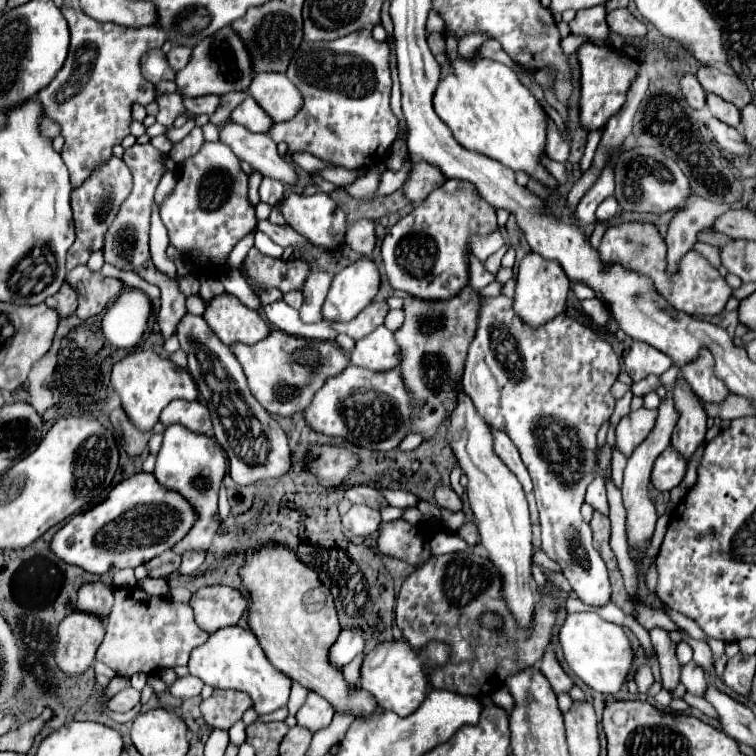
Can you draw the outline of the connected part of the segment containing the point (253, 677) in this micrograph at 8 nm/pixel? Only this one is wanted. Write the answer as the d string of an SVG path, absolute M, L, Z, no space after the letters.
M238 625L222 627L216 633L210 635L210 639L196 647L188 661L190 675L200 677L206 685L212 685L214 689L238 689L252 697L254 709L264 715L272 713L288 703L290 697L290 685L292 681L274 669L274 665L264 655L258 639L250 629L242 629Z

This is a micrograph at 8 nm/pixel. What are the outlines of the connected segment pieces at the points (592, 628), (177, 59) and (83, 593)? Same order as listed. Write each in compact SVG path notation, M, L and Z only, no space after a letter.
M568 613L560 629L560 643L570 669L598 693L618 693L634 671L634 651L624 627L604 621L596 613Z
M172 47L170 53L166 55L168 65L170 65L174 71L186 67L186 61L190 59L190 51L192 51L190 47Z
M86 583L78 591L78 605L76 609L82 613L90 613L94 617L100 617L102 621L108 621L110 609L112 609L112 587L104 583Z

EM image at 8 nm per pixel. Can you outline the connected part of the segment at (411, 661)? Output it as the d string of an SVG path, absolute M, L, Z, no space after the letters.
M388 641L384 645L376 645L362 663L362 673L360 673L360 687L376 699L376 707L380 711L394 711L400 717L406 717L418 709L418 705L426 697L426 687L428 687L428 675L424 673L424 665L438 667L446 663L450 653L448 645L442 643L432 643L428 645L426 651L414 653L414 649L406 641Z

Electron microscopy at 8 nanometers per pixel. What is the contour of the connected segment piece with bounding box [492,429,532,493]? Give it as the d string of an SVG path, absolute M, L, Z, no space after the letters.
M492 429L492 435L494 435L494 451L496 451L498 457L500 457L502 461L506 461L506 465L514 471L514 475L516 475L518 481L522 483L524 491L530 493L530 491L532 491L532 479L530 479L530 475L528 475L528 471L526 471L526 465L524 465L522 459L520 459L518 449L516 449L514 443L510 441L510 437L506 437L506 433Z

